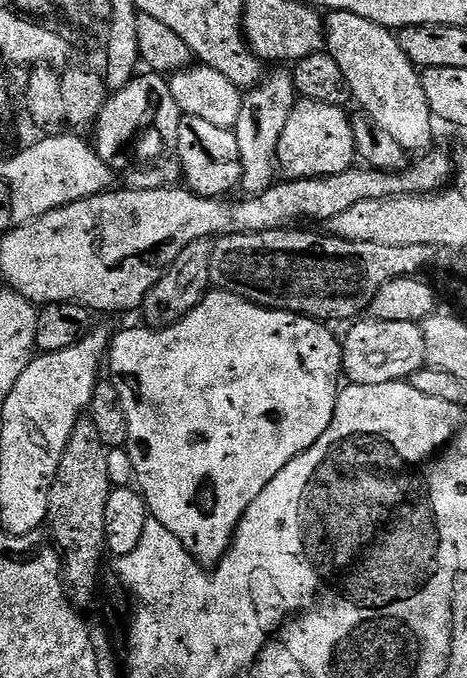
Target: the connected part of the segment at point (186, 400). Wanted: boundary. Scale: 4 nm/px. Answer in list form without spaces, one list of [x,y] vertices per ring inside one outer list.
[[[208,290],[201,296],[200,301],[193,306],[190,311],[183,316],[181,320],[177,320],[175,324],[167,326],[152,327],[143,326],[144,328],[124,328],[117,336],[111,337],[110,343],[106,349],[106,372],[110,377],[112,385],[118,390],[118,398],[122,398],[122,410],[126,414],[126,422],[128,423],[128,442],[126,445],[129,454],[130,462],[133,464],[133,477],[135,487],[138,489],[141,496],[144,498],[144,503],[148,505],[148,511],[151,519],[162,522],[162,526],[166,526],[166,530],[170,530],[170,534],[174,534],[174,538],[178,538],[178,542],[182,542],[182,546],[188,551],[191,556],[195,556],[201,564],[205,566],[215,565],[220,561],[225,552],[232,544],[232,537],[236,535],[236,527],[240,524],[241,517],[244,516],[244,511],[250,506],[250,502],[254,502],[254,498],[258,494],[262,494],[262,490],[270,481],[276,477],[284,467],[289,464],[301,452],[314,442],[318,442],[318,438],[322,438],[322,434],[330,426],[332,415],[336,409],[336,397],[338,395],[338,384],[334,381],[340,376],[340,364],[342,365],[342,344],[334,333],[328,329],[327,323],[321,322],[307,314],[299,312],[285,312],[282,308],[263,308],[260,304],[252,304],[249,300],[244,299],[243,296],[235,296],[232,292],[223,290]]]

